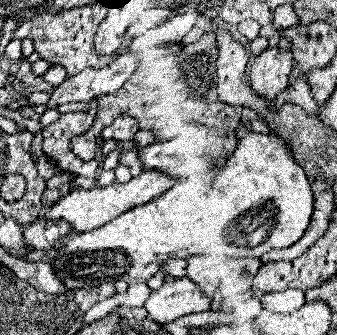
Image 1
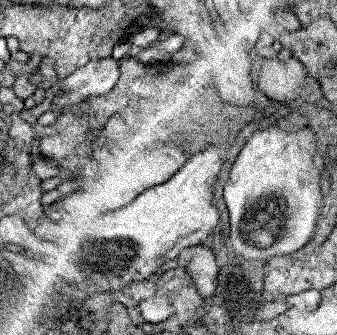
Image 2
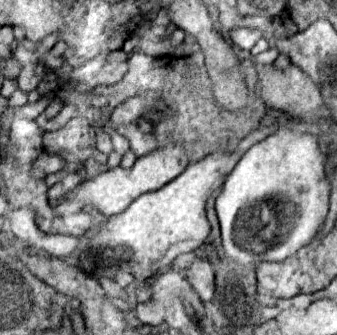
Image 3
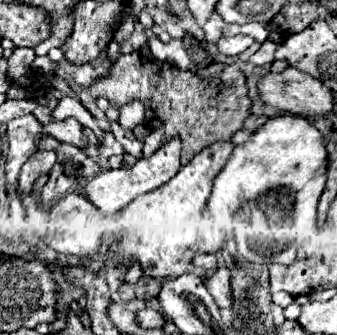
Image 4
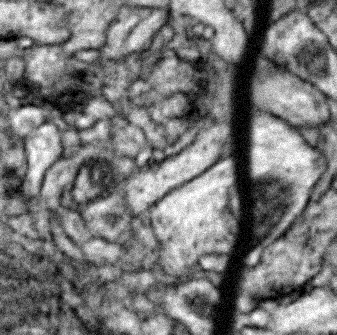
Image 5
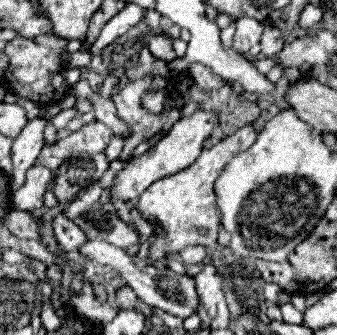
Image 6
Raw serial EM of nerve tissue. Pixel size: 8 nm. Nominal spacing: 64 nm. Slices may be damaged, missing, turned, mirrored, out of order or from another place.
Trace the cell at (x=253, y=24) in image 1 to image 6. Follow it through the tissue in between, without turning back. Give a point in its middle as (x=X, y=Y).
(x=249, y=32)

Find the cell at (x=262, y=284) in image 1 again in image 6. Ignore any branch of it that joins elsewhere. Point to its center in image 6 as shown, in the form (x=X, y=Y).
(x=326, y=255)

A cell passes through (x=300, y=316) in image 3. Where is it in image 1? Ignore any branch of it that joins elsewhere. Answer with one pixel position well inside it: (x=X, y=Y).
(x=311, y=322)

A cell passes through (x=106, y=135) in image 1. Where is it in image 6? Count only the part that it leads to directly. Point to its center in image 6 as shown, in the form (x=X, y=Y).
(x=154, y=101)

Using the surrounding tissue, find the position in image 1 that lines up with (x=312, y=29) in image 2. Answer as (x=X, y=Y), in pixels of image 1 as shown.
(x=308, y=24)

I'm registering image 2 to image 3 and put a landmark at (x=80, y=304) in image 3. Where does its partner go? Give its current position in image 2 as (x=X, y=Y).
(x=86, y=297)

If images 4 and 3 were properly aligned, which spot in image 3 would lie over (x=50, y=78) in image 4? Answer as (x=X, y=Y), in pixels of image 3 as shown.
(x=56, y=76)

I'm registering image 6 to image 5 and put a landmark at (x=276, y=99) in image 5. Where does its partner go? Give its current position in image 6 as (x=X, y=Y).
(x=299, y=102)

